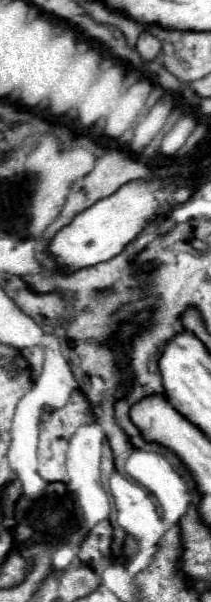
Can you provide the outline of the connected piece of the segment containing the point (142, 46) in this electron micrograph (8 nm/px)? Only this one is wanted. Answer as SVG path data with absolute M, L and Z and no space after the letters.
M143 33L143 35L139 37L135 49L137 49L137 53L141 55L143 61L153 61L153 59L157 59L157 55L159 55L159 51L161 51L161 43L159 43L153 35Z

